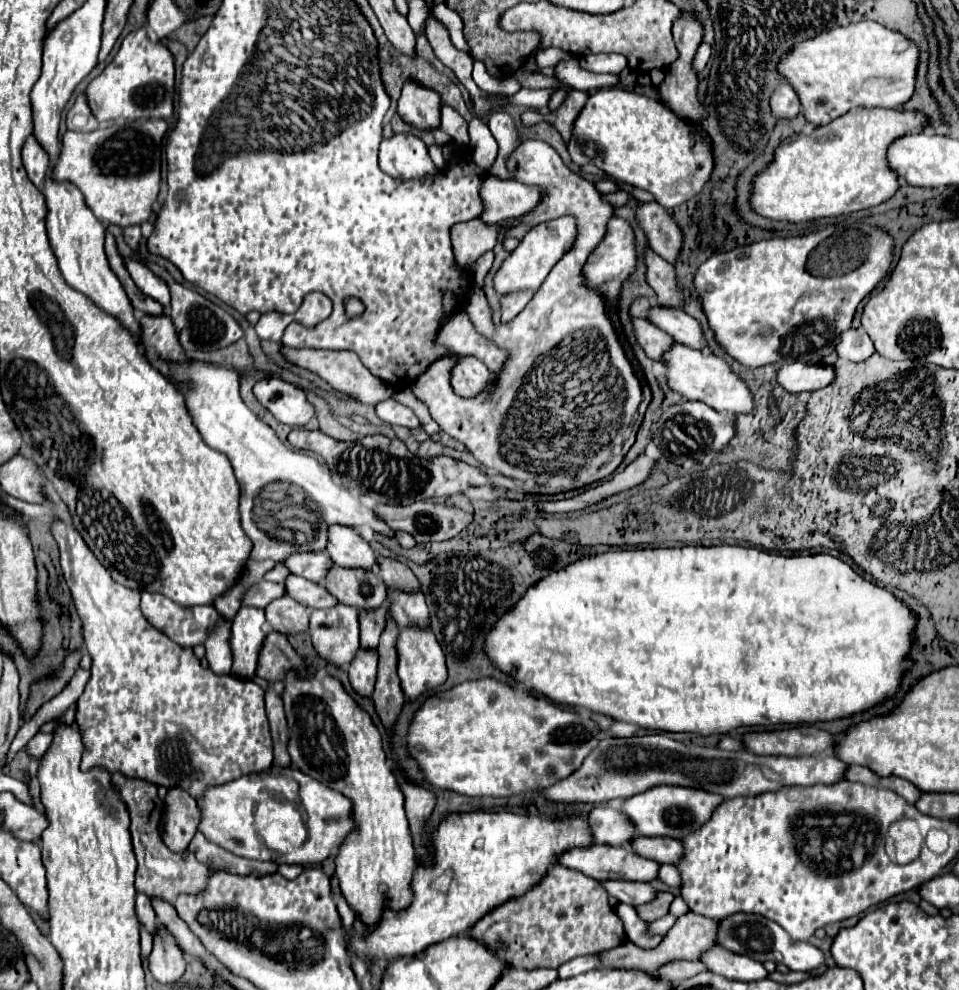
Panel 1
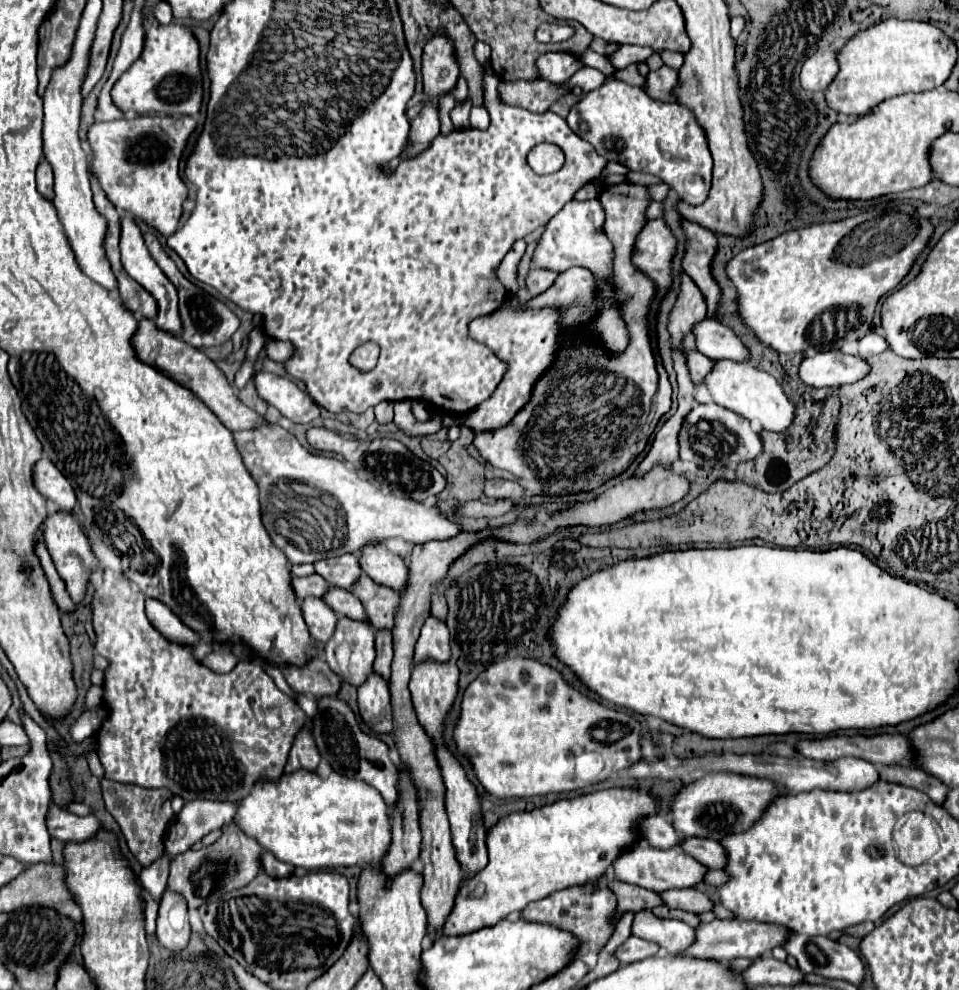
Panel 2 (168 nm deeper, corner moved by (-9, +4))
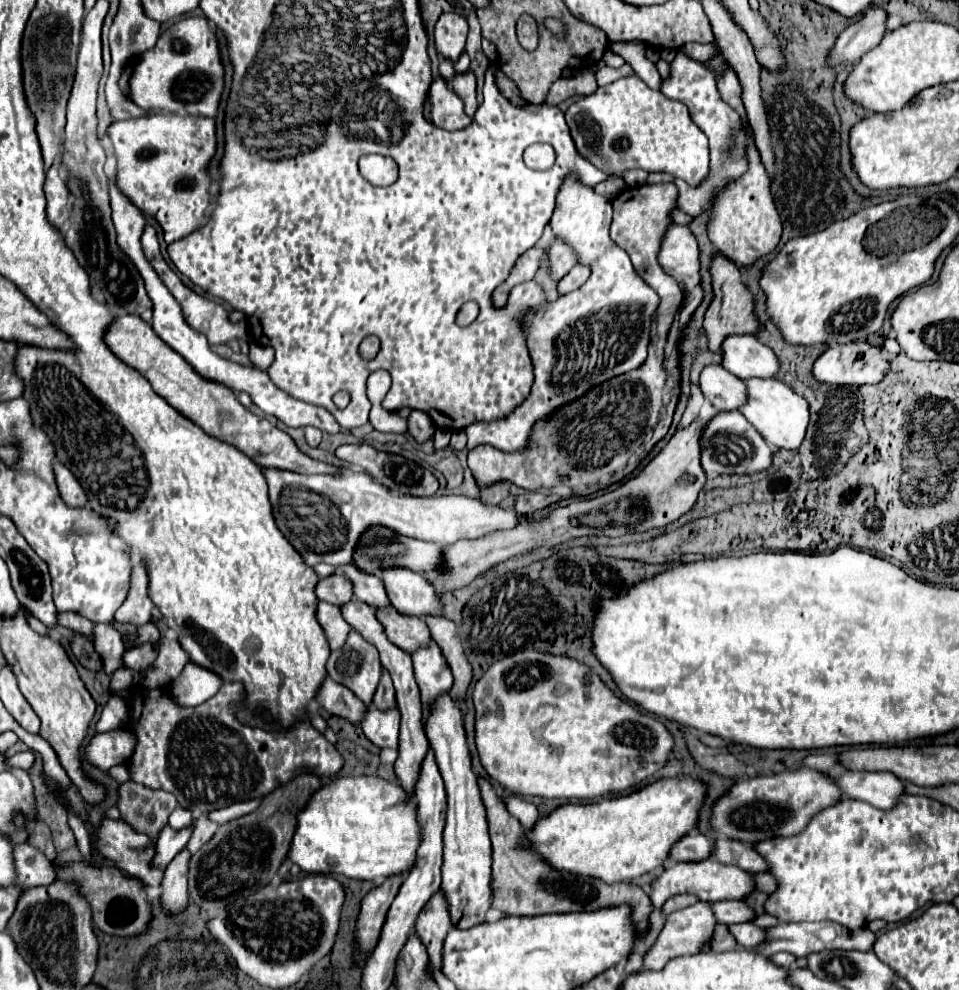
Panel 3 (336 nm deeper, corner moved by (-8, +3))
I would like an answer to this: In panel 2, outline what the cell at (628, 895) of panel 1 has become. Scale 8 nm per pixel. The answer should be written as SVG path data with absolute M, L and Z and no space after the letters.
M683 888L683 890L665 890L665 894L659 894L665 906L669 908L681 908L687 912L707 912L711 910L713 902L703 896L701 892L693 888Z

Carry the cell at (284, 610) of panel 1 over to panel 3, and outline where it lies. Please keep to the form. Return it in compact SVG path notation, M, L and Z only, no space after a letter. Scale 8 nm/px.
M320 601L316 615L318 615L318 621L320 621L320 625L322 625L326 637L328 637L330 649L332 649L332 651L340 649L340 647L346 643L348 633L352 631L352 627L348 625L348 621L346 621L346 619L342 617L342 613L340 613L340 607Z

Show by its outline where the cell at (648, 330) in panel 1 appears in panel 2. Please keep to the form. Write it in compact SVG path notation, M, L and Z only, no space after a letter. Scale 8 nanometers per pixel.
M685 350L685 358L687 358L687 366L689 366L689 374L691 374L693 382L701 384L705 374L713 368L713 362L697 350Z

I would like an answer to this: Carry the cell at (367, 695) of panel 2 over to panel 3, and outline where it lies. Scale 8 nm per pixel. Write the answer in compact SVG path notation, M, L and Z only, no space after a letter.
M374 707L368 709L362 721L364 735L380 749L398 749L398 733L400 733L400 713L392 711L378 711Z

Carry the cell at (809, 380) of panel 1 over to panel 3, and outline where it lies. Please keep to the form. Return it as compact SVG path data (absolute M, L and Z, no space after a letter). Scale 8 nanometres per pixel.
M832 345L814 363L814 377L832 385L866 385L880 383L888 373L888 359L880 347L862 345Z

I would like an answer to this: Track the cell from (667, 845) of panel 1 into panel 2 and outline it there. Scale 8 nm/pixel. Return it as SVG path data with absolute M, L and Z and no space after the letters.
M685 838L685 842L681 842L681 850L685 850L685 854L697 858L703 866L715 870L725 866L725 852L723 848L719 852L719 848L719 842L711 838Z

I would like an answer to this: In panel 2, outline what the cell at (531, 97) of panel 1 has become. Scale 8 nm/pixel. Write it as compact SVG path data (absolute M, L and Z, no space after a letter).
M583 66L583 68L577 70L567 82L559 84L559 88L573 90L575 86L579 86L579 88L587 94L587 92L591 92L593 88L599 88L599 86L601 86L601 74L603 74L603 72L599 72L599 70L595 70L595 68Z

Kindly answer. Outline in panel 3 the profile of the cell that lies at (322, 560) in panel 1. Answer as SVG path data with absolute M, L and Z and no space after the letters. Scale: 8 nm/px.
M352 563L344 565L344 567L346 567L346 577L354 585L356 599L372 605L374 609L384 609L390 605L390 599L384 591L384 583L378 575L368 575L368 573L356 569Z

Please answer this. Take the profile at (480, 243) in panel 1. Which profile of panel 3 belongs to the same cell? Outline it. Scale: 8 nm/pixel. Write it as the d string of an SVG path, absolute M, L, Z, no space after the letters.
M610 177L610 179L606 179L604 183L598 183L594 189L596 189L600 195L606 195L608 199L614 199L622 189L626 189L626 183L624 183L622 177Z

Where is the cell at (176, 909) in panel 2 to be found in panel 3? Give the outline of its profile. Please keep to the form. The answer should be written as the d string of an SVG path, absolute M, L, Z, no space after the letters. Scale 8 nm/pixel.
M188 849L180 851L172 863L168 863L162 883L162 901L168 913L180 913L188 905L188 859L192 853Z

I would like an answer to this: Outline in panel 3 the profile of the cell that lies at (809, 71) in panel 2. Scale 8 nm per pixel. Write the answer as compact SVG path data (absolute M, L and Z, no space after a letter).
M872 5L868 13L862 15L862 19L854 21L850 27L846 27L838 41L836 47L832 49L832 67L842 67L850 63L858 63L864 53L874 49L882 37L886 35L886 11L882 7Z

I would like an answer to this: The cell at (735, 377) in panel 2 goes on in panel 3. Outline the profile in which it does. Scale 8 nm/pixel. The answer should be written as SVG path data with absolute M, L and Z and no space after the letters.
M748 379L746 387L748 387L748 403L740 409L744 417L756 427L756 431L768 441L772 449L796 451L804 441L806 427L810 421L808 401L778 379Z

